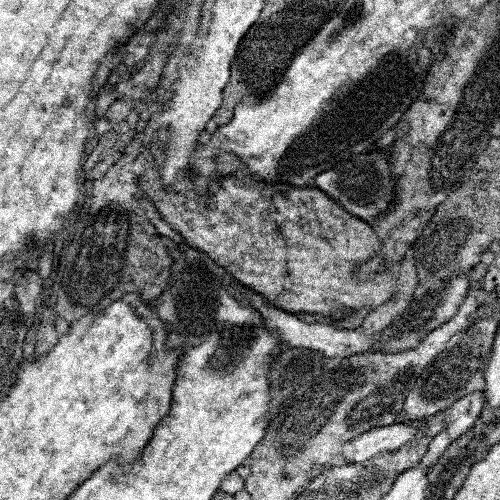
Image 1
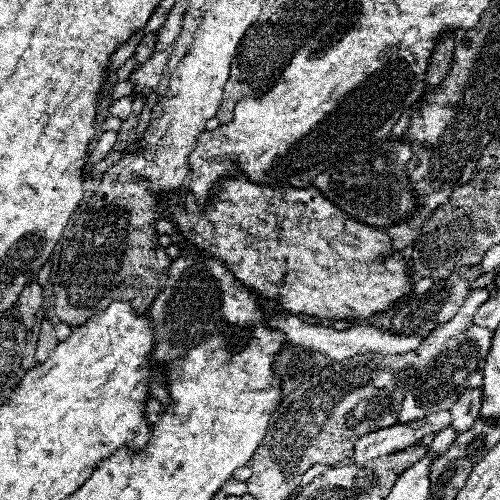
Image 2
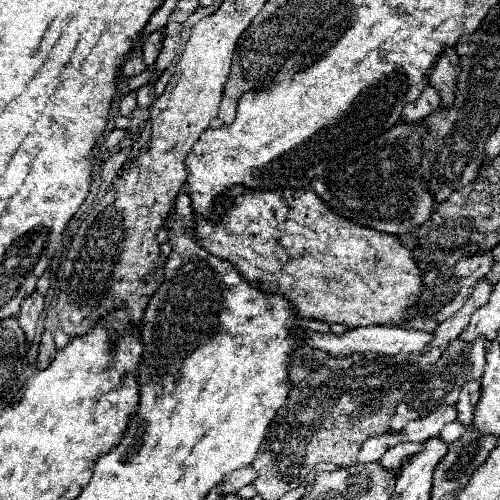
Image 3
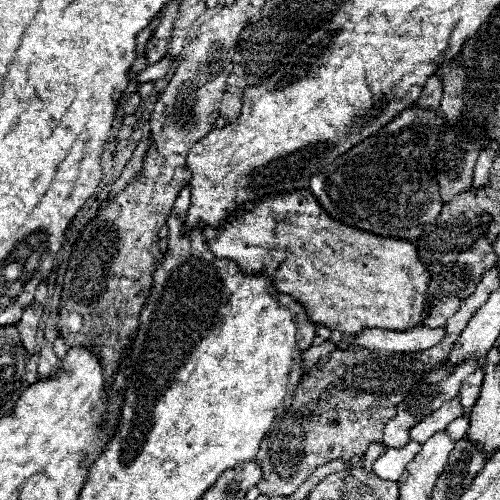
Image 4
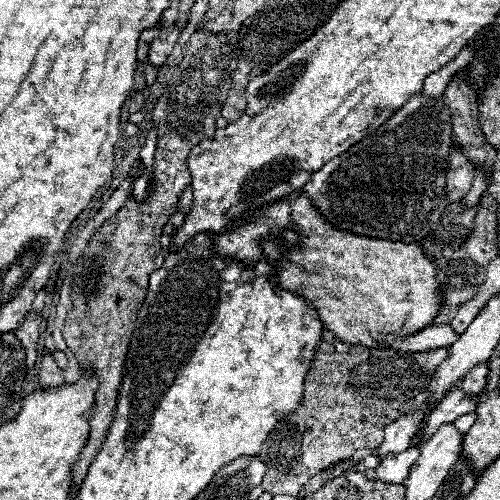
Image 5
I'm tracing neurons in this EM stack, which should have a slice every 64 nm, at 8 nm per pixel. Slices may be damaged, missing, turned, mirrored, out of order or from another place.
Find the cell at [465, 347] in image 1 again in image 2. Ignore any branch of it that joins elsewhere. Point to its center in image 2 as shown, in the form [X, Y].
[442, 382]

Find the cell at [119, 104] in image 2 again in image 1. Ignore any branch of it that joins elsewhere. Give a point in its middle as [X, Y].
[118, 112]

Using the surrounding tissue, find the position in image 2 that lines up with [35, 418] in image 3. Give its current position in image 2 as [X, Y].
[35, 418]

